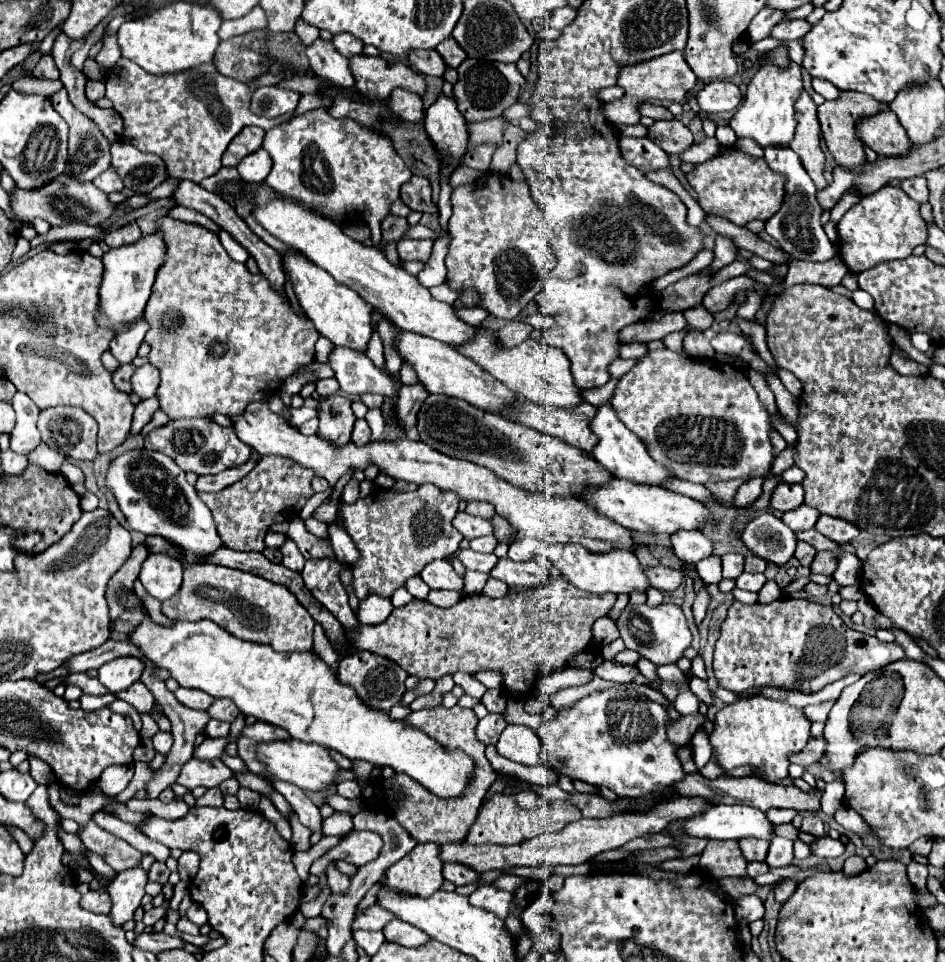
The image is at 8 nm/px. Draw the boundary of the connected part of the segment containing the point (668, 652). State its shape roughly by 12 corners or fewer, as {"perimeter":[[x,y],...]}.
{"perimeter":[[628,604],[626,648],[674,664],[692,634],[676,604]]}

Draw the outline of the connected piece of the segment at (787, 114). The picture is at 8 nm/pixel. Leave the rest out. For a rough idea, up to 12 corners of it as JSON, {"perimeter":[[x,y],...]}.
{"perimeter":[[762,66],[730,120],[738,138],[790,148],[800,66]]}

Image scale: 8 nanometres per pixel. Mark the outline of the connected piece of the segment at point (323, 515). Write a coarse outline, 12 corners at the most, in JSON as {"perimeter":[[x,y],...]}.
{"perimeter":[[324,502],[316,508],[314,518],[332,522],[336,518],[338,502]]}

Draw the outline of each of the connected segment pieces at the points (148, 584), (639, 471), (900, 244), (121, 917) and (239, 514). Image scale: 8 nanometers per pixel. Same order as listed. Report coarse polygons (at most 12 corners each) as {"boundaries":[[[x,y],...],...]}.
{"boundaries":[[[150,554],[140,582],[164,602],[182,584],[182,564],[168,554]],[[598,406],[594,456],[618,478],[660,486],[672,476],[642,440]],[[900,186],[844,214],[840,256],[854,274],[926,244],[926,222]],[[128,868],[108,886],[112,922],[122,926],[144,896],[148,872]],[[262,456],[200,500],[228,548],[262,552],[268,526],[314,496],[310,468]]]}

